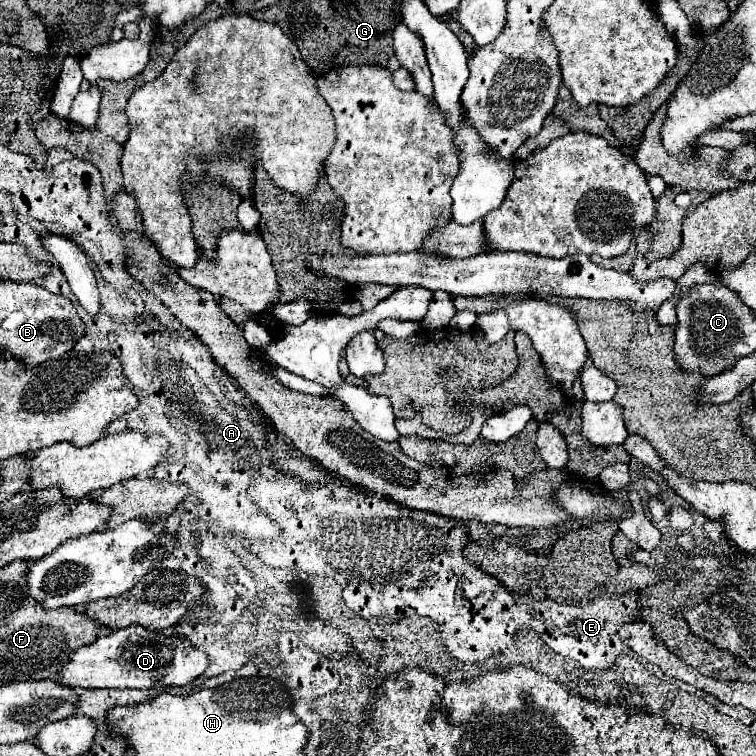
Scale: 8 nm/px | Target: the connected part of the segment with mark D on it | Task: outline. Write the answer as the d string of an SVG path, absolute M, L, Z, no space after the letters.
M122 628L100 636L96 642L78 648L58 672L58 684L68 688L152 688L160 684L190 684L208 664L208 656L194 650L178 636L144 632L144 628Z

